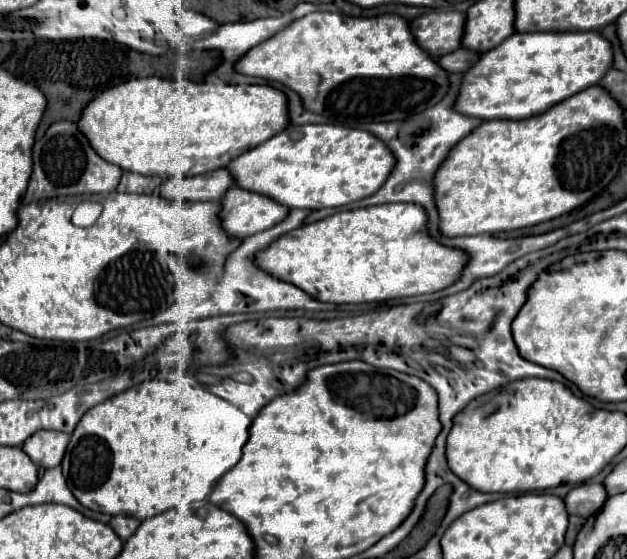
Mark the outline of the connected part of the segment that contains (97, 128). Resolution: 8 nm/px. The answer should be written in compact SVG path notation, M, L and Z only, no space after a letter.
M161 77L131 79L99 93L79 119L79 127L105 161L165 179L227 167L243 151L275 137L287 125L287 95L271 85L213 85Z

